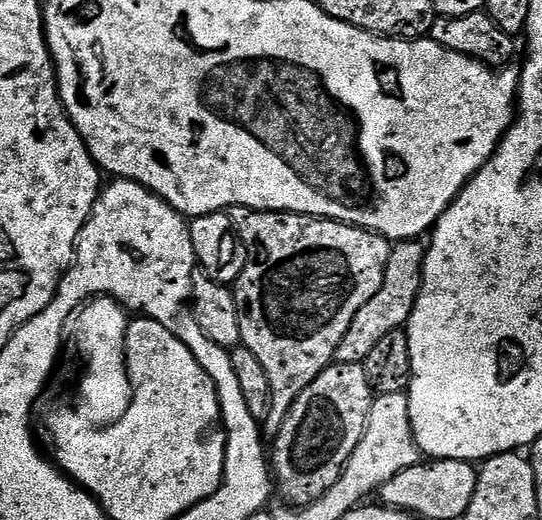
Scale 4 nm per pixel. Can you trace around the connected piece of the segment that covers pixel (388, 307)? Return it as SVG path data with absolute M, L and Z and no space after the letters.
M420 240L398 241L389 250L387 271L383 275L383 287L375 291L375 295L355 315L353 325L343 335L343 343L339 343L336 360L342 365L360 365L375 351L375 343L383 339L383 335L391 335L391 331L408 326L409 316L415 307L417 297L421 293L421 276L425 266L426 246Z

